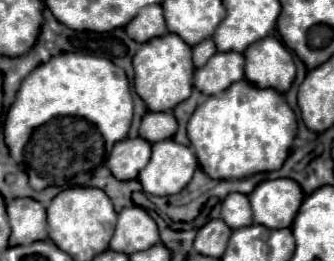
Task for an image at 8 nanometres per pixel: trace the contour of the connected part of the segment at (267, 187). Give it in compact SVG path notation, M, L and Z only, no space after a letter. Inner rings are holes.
M278 178L260 182L248 198L252 204L254 222L272 228L284 228L292 224L300 202L304 200L304 192L298 182L290 178Z

